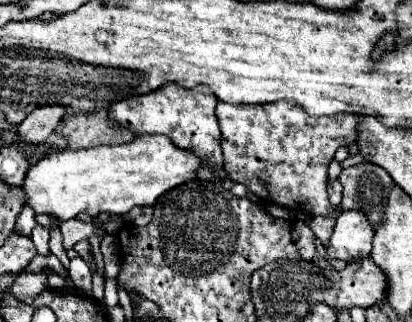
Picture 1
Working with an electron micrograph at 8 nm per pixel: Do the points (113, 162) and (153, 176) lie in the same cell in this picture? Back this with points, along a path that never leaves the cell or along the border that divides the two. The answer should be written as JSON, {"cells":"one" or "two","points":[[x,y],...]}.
{"cells":"one","points":[[153,175]]}

